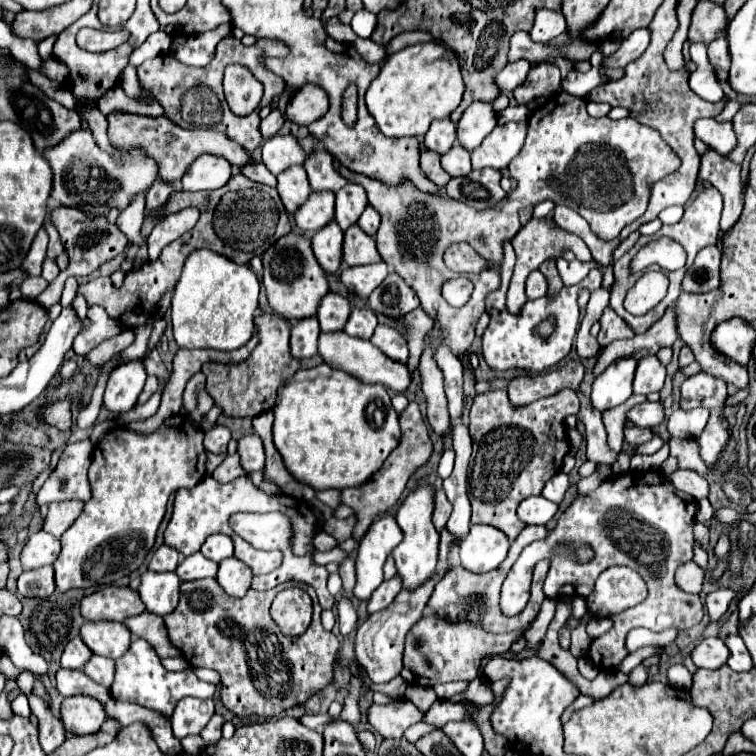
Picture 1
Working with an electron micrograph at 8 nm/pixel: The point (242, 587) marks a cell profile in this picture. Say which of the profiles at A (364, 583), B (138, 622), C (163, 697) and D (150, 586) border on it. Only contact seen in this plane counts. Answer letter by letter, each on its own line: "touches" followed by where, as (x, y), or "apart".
A: apart
B: apart
C: apart
D: apart

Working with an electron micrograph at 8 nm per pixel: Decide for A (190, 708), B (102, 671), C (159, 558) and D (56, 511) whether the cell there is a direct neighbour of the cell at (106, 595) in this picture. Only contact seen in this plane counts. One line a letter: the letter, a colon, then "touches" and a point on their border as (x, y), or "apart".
A: apart
B: apart
C: apart
D: apart

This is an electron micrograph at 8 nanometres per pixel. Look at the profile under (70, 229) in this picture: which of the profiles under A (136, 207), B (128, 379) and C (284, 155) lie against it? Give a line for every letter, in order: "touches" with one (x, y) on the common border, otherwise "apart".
A: touches (123, 231)
B: apart
C: apart

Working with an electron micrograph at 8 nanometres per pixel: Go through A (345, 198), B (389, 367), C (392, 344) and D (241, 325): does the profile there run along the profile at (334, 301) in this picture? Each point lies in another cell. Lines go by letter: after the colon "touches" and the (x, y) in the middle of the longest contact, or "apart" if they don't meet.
A: apart
B: touches (331, 331)
C: apart
D: apart

